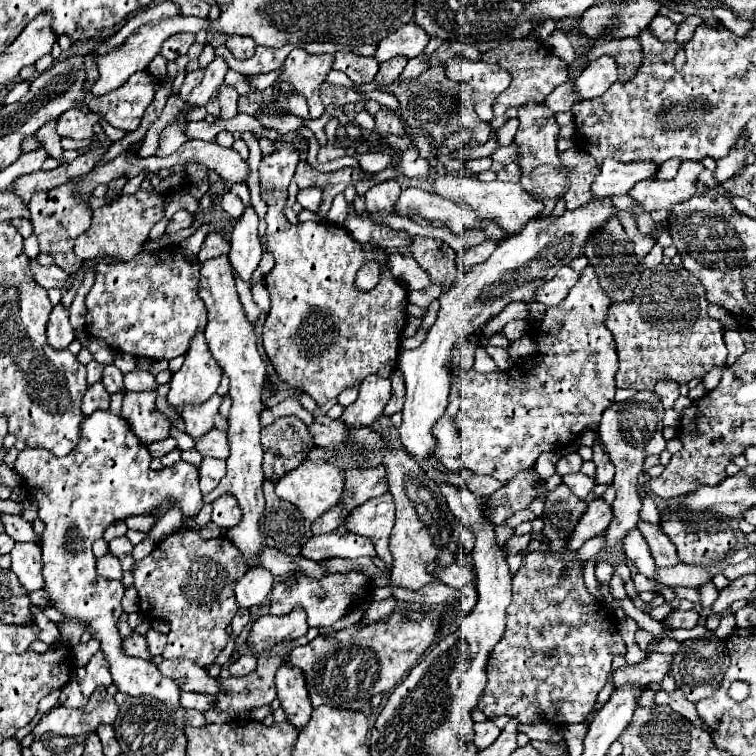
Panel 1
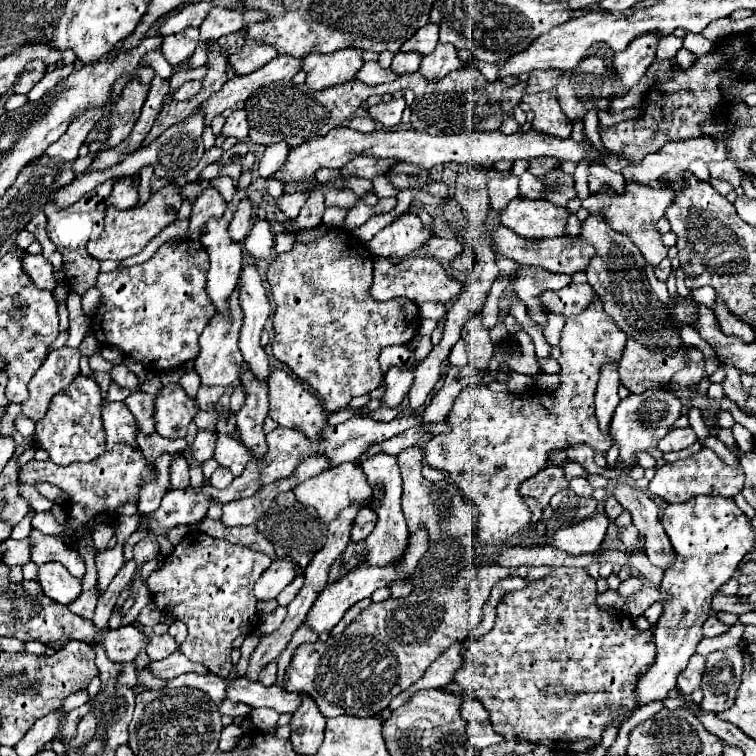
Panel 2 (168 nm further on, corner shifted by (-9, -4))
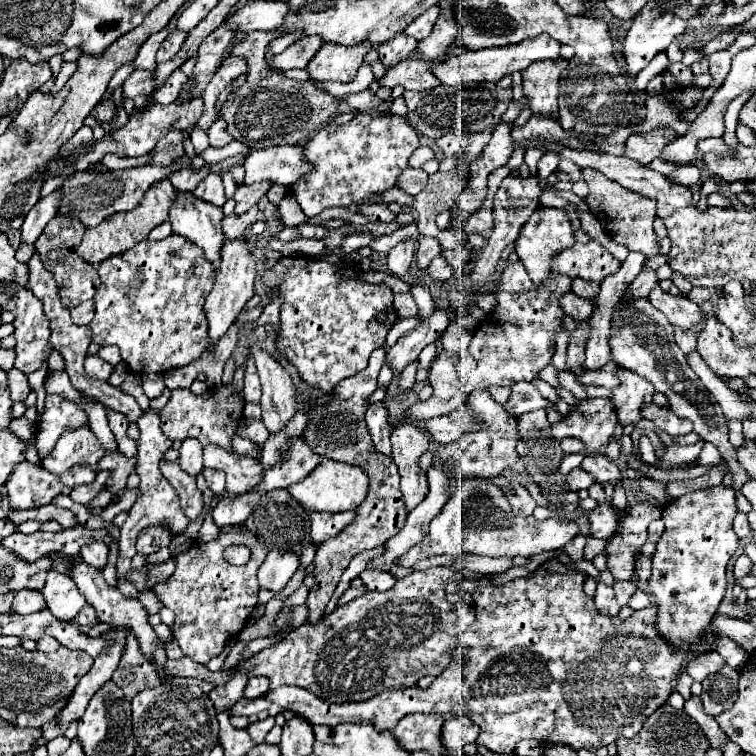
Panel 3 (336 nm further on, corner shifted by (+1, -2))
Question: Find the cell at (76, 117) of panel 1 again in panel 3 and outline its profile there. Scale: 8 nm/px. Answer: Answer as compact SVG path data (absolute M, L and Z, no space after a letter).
M136 69L122 85L122 91L128 99L134 101L136 107L142 107L150 93L154 91L154 71Z

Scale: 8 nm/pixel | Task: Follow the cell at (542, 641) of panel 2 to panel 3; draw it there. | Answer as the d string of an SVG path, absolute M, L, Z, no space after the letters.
M544 567L526 575L526 577L520 577L520 579L514 579L510 583L504 583L504 585L492 585L492 583L486 583L486 585L476 585L474 581L470 579L462 579L460 581L460 591L468 591L472 593L474 601L476 601L476 621L470 625L468 631L462 633L460 637L460 643L458 643L458 651L454 655L454 661L452 665L434 679L434 683L428 687L428 689L420 689L420 687L388 687L386 691L382 691L380 695L376 695L374 699L368 699L368 701L362 701L362 703L342 703L342 705L334 705L334 703L326 703L322 699L318 699L312 691L306 691L302 687L278 687L278 691L268 691L266 699L270 699L272 703L280 705L282 709L290 709L290 711L296 711L300 713L302 717L310 719L312 725L340 725L340 723L372 723L376 731L392 731L394 725L398 723L398 719L402 719L404 715L410 715L410 713L432 713L432 715L446 715L446 713L452 713L456 717L470 717L474 719L474 723L478 723L480 727L480 735L478 735L478 745L484 745L488 747L490 751L494 753L514 753L516 751L516 745L518 741L522 739L536 739L540 743L546 743L546 745L552 745L552 743L564 743L564 745L570 745L572 749L580 751L580 749L588 749L588 751L596 751L598 747L606 747L610 743L616 743L618 739L632 739L644 725L644 721L658 709L662 707L668 697L672 695L672 691L676 689L678 685L678 677L682 673L682 667L686 665L686 661L690 659L696 659L700 657L702 653L708 653L708 651L718 651L726 663L740 671L742 667L746 667L750 655L746 653L744 647L738 647L738 643L734 643L730 637L716 637L714 643L706 643L704 637L700 637L698 641L690 643L686 649L674 649L662 635L660 631L656 629L656 617L658 617L658 609L656 607L646 607L646 609L640 609L640 611L634 611L626 621L622 621L620 617L608 617L608 615L602 615L598 613L598 609L594 607L594 601L582 591L582 585L584 585L584 575L582 573L550 573L546 571Z

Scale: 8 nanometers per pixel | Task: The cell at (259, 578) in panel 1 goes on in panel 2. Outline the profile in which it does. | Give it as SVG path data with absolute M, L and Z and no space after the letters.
M276 559L256 581L254 585L254 595L260 601L270 601L280 595L280 591L294 579L294 569L290 559Z

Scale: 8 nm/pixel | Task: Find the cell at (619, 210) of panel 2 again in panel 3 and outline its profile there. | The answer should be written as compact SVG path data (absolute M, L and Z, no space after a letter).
M582 169L582 177L588 183L590 195L586 197L586 203L594 217L602 223L606 235L616 241L618 245L626 247L628 251L640 251L648 257L658 253L658 237L654 233L654 219L656 219L656 205L652 199L646 199L602 175L594 169Z

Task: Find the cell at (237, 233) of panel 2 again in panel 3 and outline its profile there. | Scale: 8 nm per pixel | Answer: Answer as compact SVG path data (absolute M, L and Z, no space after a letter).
M260 181L260 183L252 185L252 187L240 185L238 191L236 191L236 195L234 195L234 199L236 199L236 211L234 213L238 213L238 215L246 213L252 205L256 205L268 193L268 189L272 185L274 185L272 181Z

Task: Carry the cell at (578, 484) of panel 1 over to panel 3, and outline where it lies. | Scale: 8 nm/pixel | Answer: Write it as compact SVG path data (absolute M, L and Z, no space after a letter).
M576 467L568 473L568 485L572 491L582 491L588 489L592 483L596 483L596 479L592 475L588 475L582 467Z

